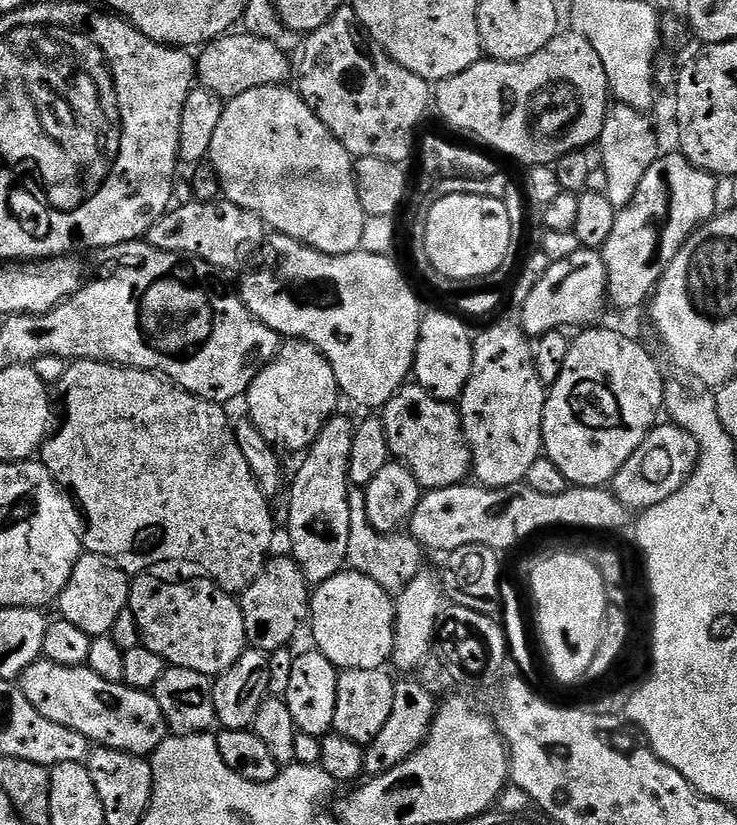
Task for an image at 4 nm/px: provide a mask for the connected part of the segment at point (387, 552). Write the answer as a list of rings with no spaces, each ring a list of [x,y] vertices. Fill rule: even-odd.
[[[349,487],[347,505],[350,506],[350,533],[346,566],[351,571],[373,578],[389,592],[399,593],[424,570],[425,549],[410,534],[393,536],[374,530],[366,513],[365,487]]]

